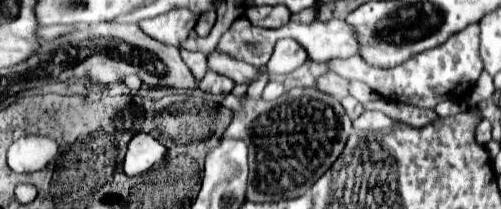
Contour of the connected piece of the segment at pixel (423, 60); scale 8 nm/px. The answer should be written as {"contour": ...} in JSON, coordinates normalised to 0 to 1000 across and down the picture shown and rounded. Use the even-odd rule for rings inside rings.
{"contour":[[[940,120],[940,139],[924,139],[908,167],[900,167],[884,215],[872,215],[868,234],[856,234],[848,254],[836,254],[828,273],[820,273],[816,292],[788,311],[788,321],[772,321],[772,330],[752,330],[741,321],[725,273],[709,263],[693,292],[665,292],[665,340],[673,340],[677,359],[701,378],[721,378],[729,388],[749,445],[756,445],[768,474],[792,483],[792,493],[808,493],[808,502],[824,502],[836,522],[868,522],[880,483],[916,483],[936,416],[948,407],[948,388],[960,359],[960,273],[952,254],[952,215],[956,215],[956,158],[952,158],[956,120]]]}

